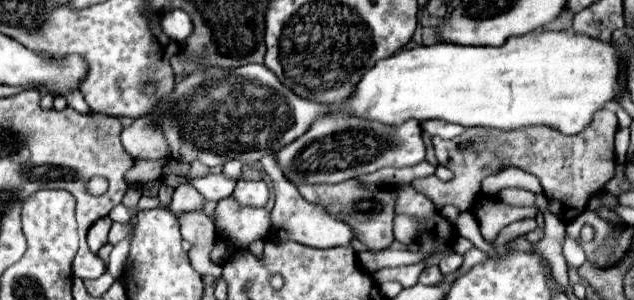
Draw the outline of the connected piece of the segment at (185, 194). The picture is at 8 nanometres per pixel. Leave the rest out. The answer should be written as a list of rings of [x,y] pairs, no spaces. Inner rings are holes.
[[[181,184],[179,188],[175,188],[175,194],[173,194],[173,200],[169,204],[169,210],[179,216],[179,214],[185,214],[185,212],[205,212],[211,220],[215,216],[215,208],[217,208],[217,202],[207,202],[193,186],[189,184]]]

